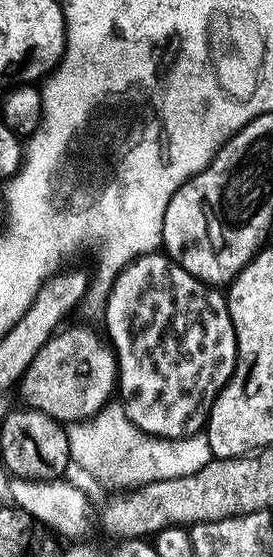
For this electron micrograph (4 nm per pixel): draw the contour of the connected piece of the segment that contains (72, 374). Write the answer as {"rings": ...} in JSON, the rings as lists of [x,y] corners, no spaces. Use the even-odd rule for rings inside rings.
{"rings":[[[73,329],[59,332],[50,338],[47,343],[34,355],[30,367],[24,373],[18,382],[20,397],[25,406],[29,409],[37,409],[46,415],[50,415],[56,421],[61,423],[75,423],[85,416],[86,409],[86,389],[84,387],[84,363],[81,357],[84,353],[84,338],[77,334]]]}

